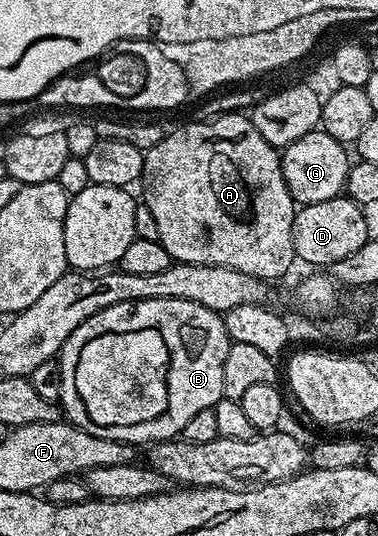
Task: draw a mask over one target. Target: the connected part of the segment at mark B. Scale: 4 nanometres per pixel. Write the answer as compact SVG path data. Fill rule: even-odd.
M142 299L106 307L90 315L86 323L79 325L70 335L70 339L66 339L66 343L60 348L58 360L62 371L62 395L59 404L62 406L63 416L90 435L124 441L135 447L142 445L151 447L157 441L179 438L186 423L190 423L190 419L194 419L198 411L213 409L225 396L222 391L222 367L226 367L226 351L229 344L223 316L186 299ZM108 319L116 323L116 329L122 329L126 325L138 327L142 323L150 325L150 352L158 354L159 368L166 375L166 379L162 380L170 387L170 405L172 405L172 409L168 409L164 419L162 417L158 419L160 421L158 425L150 421L152 417L138 421L138 427L116 427L106 421L96 421L92 417L88 419L86 409L82 407L82 391L80 387L72 387L72 375L76 365L80 363L78 359L82 353L82 341L88 341L90 337L106 331Z

